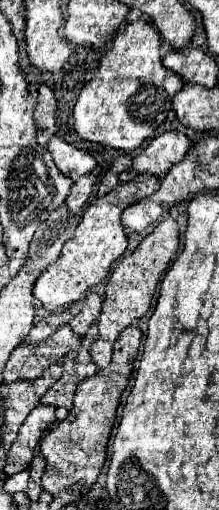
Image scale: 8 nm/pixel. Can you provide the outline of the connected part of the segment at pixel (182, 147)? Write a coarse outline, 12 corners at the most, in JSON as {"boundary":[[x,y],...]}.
{"boundary":[[178,130],[152,138],[120,174],[162,178],[186,156],[192,142]]}

